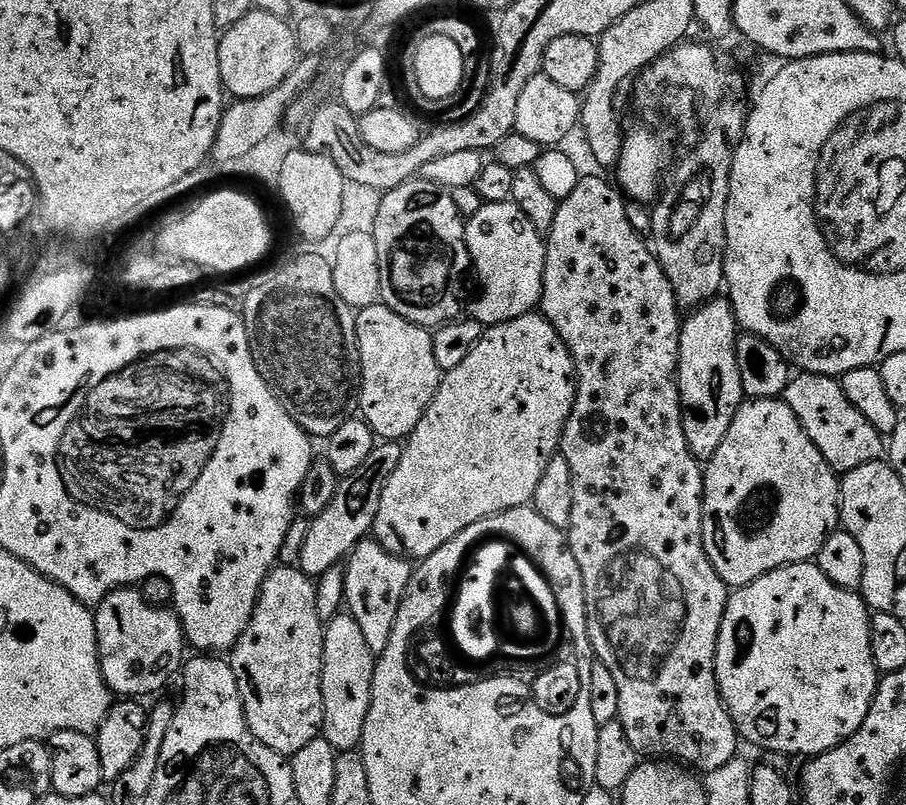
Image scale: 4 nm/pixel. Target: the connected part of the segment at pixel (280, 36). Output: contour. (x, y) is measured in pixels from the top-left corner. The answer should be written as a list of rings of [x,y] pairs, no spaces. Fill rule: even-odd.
[[[254,10],[220,36],[220,77],[225,93],[236,100],[266,95],[288,74],[298,61],[296,34],[288,20]]]

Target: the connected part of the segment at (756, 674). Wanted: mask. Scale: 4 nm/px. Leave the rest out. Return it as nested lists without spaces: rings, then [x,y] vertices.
[[[814,562],[807,564],[787,564],[785,568],[774,570],[744,588],[735,589],[729,595],[728,605],[722,618],[722,626],[718,634],[716,647],[716,681],[720,687],[720,697],[728,707],[728,713],[734,723],[741,741],[749,740],[768,752],[781,752],[784,756],[804,756],[811,758],[820,756],[838,747],[843,740],[848,740],[862,726],[866,714],[870,710],[872,700],[876,696],[878,673],[874,666],[874,658],[870,650],[870,622],[872,612],[859,591],[842,586],[834,586],[826,574]]]

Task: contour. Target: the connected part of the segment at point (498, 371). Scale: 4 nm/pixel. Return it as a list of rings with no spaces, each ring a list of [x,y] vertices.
[[[539,311],[527,312],[522,318],[491,325],[478,342],[478,346],[474,346],[474,350],[470,350],[470,355],[458,366],[454,366],[454,370],[443,373],[440,389],[434,394],[430,406],[422,414],[412,435],[407,437],[406,443],[403,445],[402,458],[398,462],[398,466],[394,466],[394,474],[390,474],[390,478],[382,490],[378,518],[372,527],[375,539],[379,540],[386,551],[395,556],[419,562],[425,560],[430,554],[434,554],[434,550],[442,550],[442,546],[446,546],[446,542],[450,542],[450,538],[462,534],[462,530],[466,530],[466,526],[474,526],[474,522],[482,522],[482,518],[497,516],[506,510],[531,505],[534,490],[538,490],[538,481],[542,479],[542,474],[546,474],[546,466],[550,466],[550,462],[559,453],[560,439],[564,433],[566,422],[570,418],[570,410],[574,410],[575,401],[576,367],[572,361],[572,355],[566,342],[562,342],[558,330],[554,330],[554,326],[550,326],[550,322],[543,314]]]

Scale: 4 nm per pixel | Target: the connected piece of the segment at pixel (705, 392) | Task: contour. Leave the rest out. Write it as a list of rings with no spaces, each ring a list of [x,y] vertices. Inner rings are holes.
[[[724,298],[709,300],[689,316],[692,317],[689,320],[687,317],[680,326],[680,364],[676,367],[680,381],[682,430],[697,460],[707,462],[714,458],[714,454],[718,454],[718,446],[722,446],[722,438],[726,438],[726,430],[730,430],[730,422],[734,422],[734,414],[746,399],[742,390],[742,378],[738,374],[736,357],[738,325],[731,303]]]

